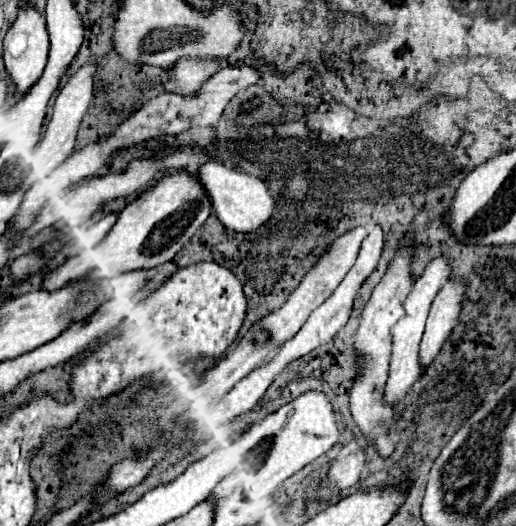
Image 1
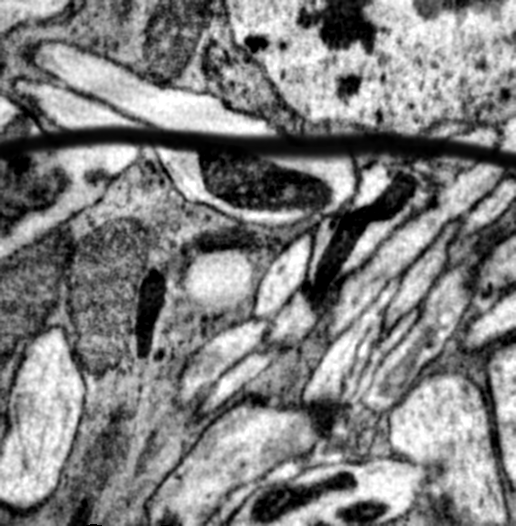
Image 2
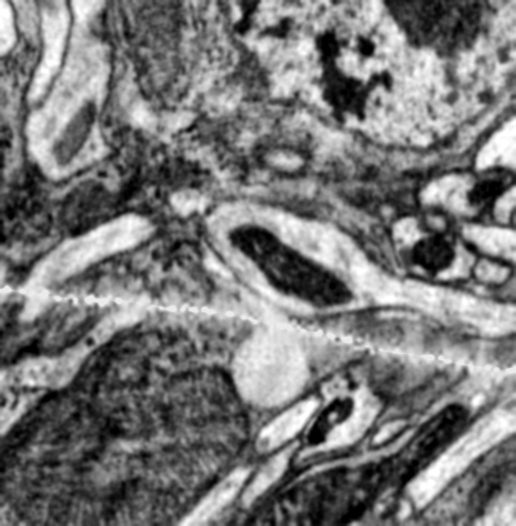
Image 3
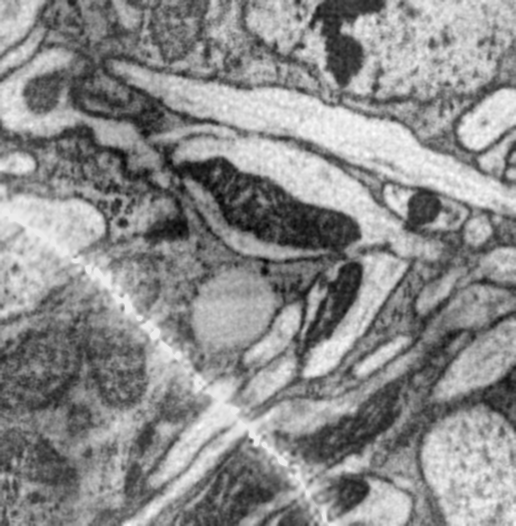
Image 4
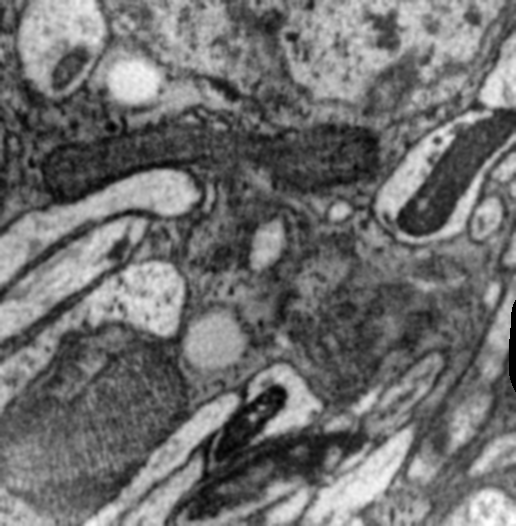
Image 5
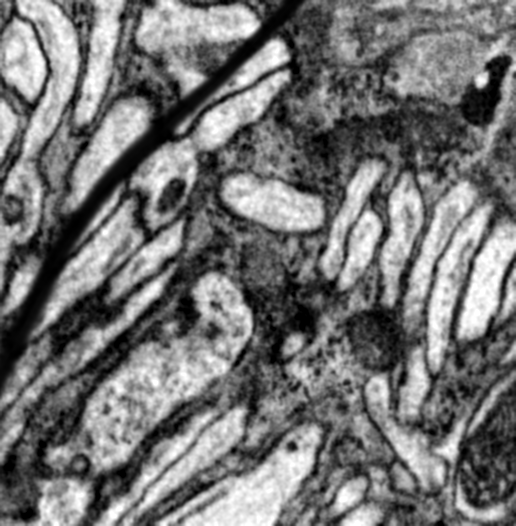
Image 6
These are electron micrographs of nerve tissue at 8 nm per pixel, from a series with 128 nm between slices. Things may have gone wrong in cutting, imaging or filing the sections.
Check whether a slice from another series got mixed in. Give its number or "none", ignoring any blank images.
none

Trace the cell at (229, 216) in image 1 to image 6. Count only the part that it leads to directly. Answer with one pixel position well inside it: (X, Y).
(285, 209)

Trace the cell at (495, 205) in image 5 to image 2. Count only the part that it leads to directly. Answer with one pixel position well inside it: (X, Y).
(420, 279)

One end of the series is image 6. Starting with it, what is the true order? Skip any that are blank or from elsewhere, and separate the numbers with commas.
6, 1, 5, 3, 4, 2

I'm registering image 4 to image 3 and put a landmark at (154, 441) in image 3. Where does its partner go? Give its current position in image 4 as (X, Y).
(128, 392)

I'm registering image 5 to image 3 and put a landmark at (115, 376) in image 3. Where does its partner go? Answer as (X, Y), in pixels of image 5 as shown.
(73, 344)

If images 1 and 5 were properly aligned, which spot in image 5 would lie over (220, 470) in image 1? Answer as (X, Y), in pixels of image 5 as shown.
(179, 454)

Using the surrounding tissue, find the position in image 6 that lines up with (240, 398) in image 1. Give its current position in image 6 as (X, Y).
(257, 391)

